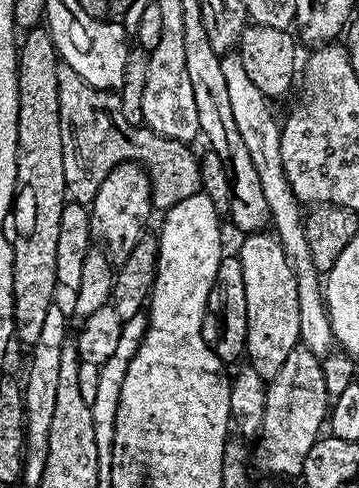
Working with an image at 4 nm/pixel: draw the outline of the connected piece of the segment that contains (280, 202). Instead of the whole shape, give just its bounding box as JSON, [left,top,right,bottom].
[221,53,333,357]

